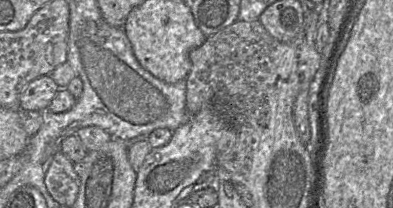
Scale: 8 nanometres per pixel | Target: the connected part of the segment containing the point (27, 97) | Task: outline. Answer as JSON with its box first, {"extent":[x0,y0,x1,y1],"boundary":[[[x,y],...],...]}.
{"extent":[19,75,59,111],"boundary":[[[50,75],[32,80],[22,91],[19,98],[19,110],[48,111],[49,104],[59,90]]]}

